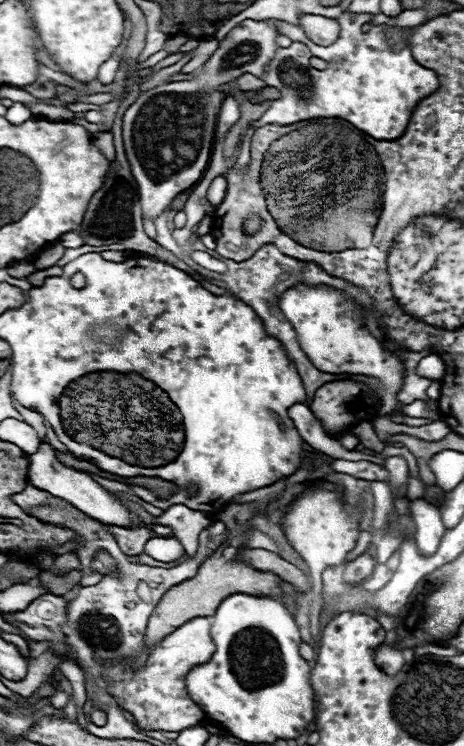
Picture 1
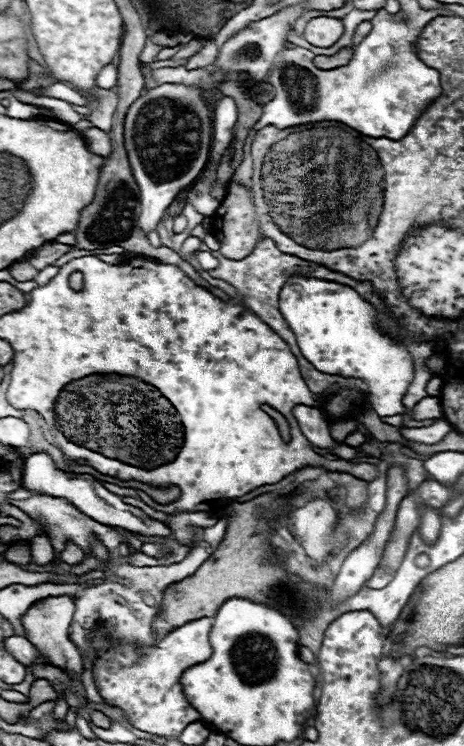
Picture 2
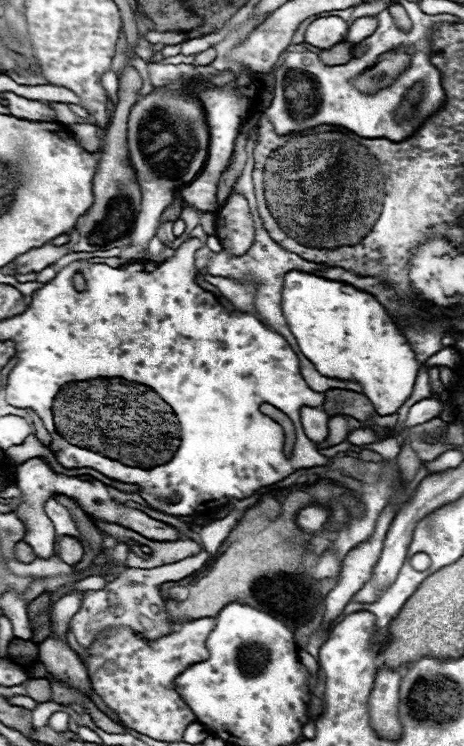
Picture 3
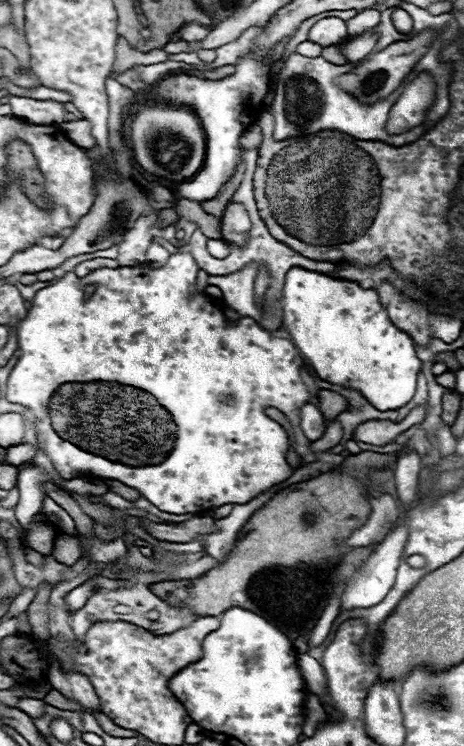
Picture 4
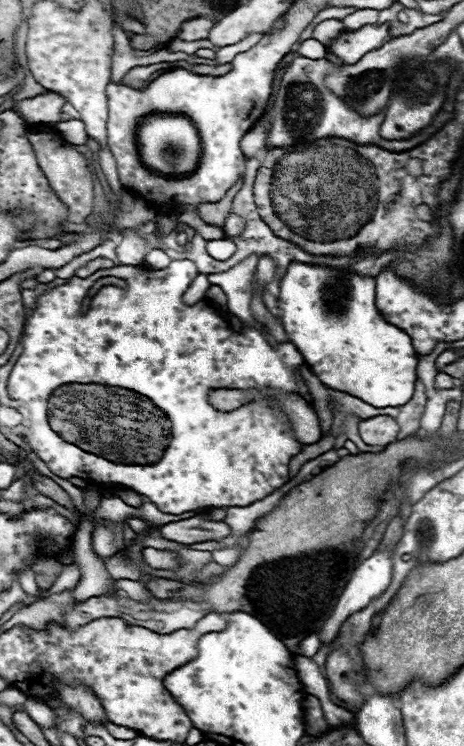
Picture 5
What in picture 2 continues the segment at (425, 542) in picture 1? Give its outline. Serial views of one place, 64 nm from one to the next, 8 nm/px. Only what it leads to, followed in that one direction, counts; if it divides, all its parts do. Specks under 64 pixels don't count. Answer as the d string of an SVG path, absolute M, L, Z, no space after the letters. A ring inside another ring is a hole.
M428 508L428 510L424 512L418 530L422 532L422 538L424 538L426 542L434 542L434 540L436 540L438 530L440 530L440 520L438 520L436 510L430 510L430 508Z

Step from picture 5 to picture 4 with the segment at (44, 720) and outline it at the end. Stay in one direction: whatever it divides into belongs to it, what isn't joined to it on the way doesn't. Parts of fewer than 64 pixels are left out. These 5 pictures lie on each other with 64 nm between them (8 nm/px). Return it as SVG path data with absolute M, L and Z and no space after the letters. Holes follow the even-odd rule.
M38 698L18 700L18 708L20 708L22 712L26 712L30 718L40 718L40 716L44 716L44 700L38 700Z

